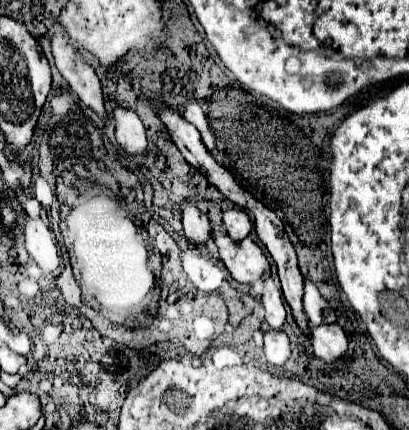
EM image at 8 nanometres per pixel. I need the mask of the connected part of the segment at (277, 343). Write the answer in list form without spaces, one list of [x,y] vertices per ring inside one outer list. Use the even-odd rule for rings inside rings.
[[[266,330],[264,332],[264,354],[266,354],[266,360],[274,366],[282,366],[288,356],[290,356],[290,342],[288,342],[288,336],[286,332],[276,332],[276,330]]]

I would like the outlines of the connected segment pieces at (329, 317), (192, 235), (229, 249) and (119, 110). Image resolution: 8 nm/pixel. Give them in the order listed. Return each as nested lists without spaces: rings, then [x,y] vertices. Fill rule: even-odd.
[[[304,280],[304,312],[308,316],[308,322],[318,326],[318,324],[332,324],[336,322],[334,310],[328,306],[328,302],[320,296],[316,284],[312,280]]]
[[[184,200],[182,204],[182,226],[186,238],[192,242],[206,242],[212,232],[208,216],[200,212],[192,200]]]
[[[212,232],[212,240],[218,246],[220,260],[224,262],[232,278],[240,284],[252,284],[260,280],[262,274],[270,268],[266,256],[250,238],[234,242],[226,236],[226,232]]]
[[[114,106],[114,124],[116,124],[116,140],[128,154],[144,154],[146,152],[146,132],[138,114],[126,106]]]

